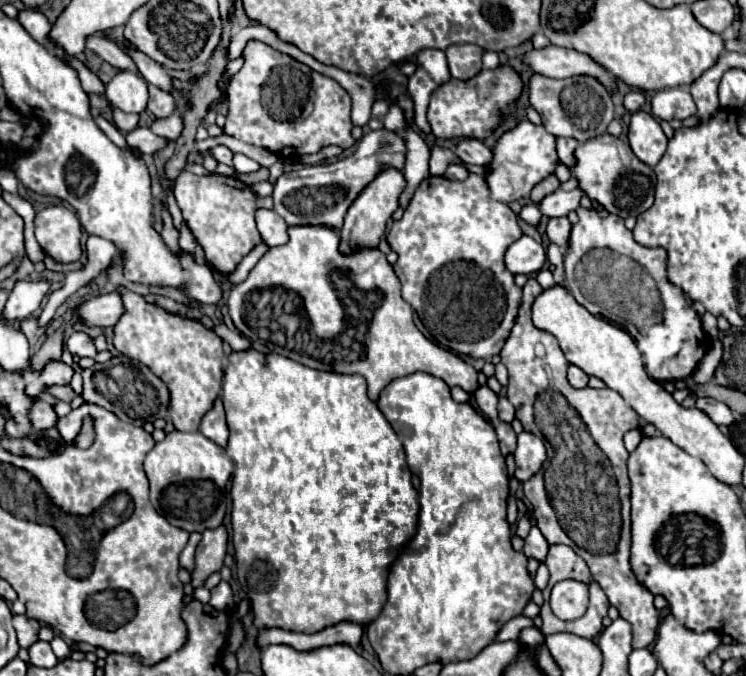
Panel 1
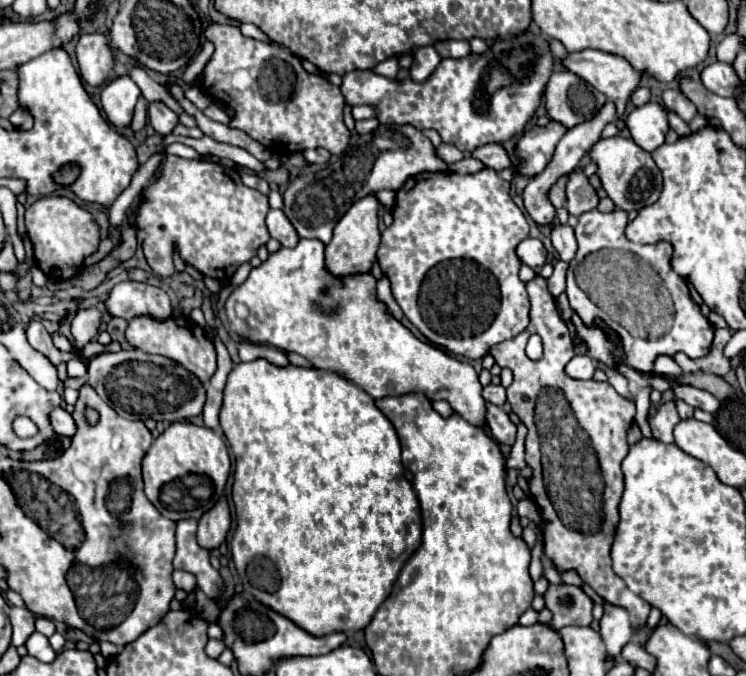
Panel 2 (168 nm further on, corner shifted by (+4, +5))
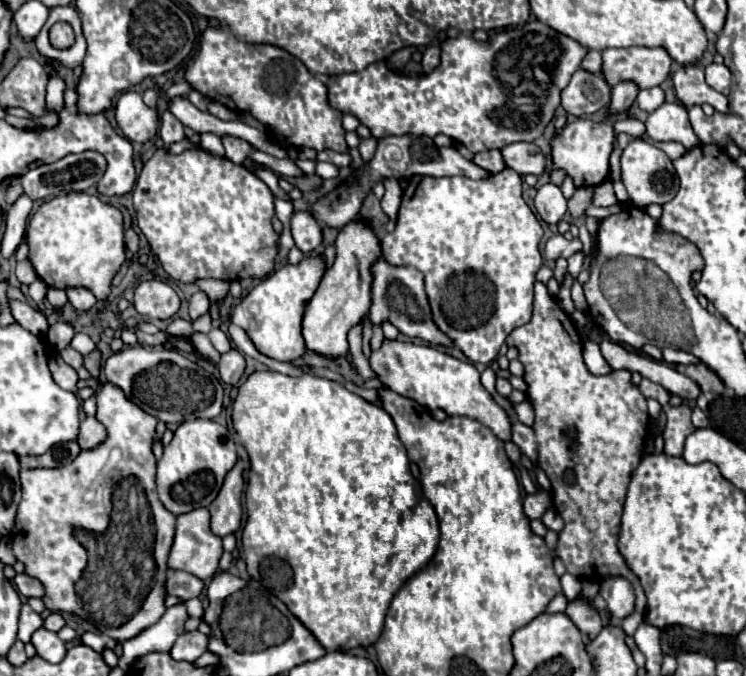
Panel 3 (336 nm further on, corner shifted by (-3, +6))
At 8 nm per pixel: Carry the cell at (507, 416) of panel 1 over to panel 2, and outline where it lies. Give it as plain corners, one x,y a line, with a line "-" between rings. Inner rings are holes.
487,385
483,389
482,396
485,397
485,401
493,403
493,405
503,405
505,403
505,387
503,385

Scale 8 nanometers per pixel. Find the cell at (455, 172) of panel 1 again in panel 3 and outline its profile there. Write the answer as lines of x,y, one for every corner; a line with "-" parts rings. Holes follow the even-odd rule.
486,150
486,152
478,152
472,160
476,166
488,170
490,174
496,174
500,170
504,170
504,162
502,162
502,154
500,150

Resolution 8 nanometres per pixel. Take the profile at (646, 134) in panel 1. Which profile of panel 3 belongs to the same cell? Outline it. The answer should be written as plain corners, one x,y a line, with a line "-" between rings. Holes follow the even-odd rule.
664,102
658,110
648,114
648,120
644,124
646,136
652,142
676,140
682,142
686,148
694,148
700,142
688,122
688,112
682,104

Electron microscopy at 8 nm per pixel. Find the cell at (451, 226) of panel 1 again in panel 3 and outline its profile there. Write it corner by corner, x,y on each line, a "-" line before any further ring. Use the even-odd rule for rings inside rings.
504,168
502,172
498,174
490,174
488,178
482,178
482,180
470,180
466,176
452,176
452,178
418,178
414,176
404,194
402,194
402,206
398,210
398,220
396,220
396,228
394,232
386,234
382,238
382,252
384,252
384,260
392,266
410,266
410,268
416,268
424,274
424,288
426,288
426,294
428,294
428,304
430,304
430,310
432,310
432,320
434,324
454,342
456,348
460,348
464,352
464,356
472,362
484,362
484,364
490,364
500,346
504,344
506,336
516,330
518,326
524,326
530,322
532,318
532,308
534,308
534,274
536,270
542,266
542,254
540,254
540,238
542,238
542,226
540,222
536,220
536,216
532,214
532,210
528,208
528,204
524,202
522,198
522,180
520,176
510,170
510,168

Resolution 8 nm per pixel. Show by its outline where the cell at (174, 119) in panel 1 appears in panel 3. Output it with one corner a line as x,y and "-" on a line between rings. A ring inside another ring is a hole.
200,134
200,142
198,142
198,146
200,146
202,150
212,152
212,154
220,154
220,156
224,156
224,148
222,148
222,144
220,144
220,138
214,136
214,134

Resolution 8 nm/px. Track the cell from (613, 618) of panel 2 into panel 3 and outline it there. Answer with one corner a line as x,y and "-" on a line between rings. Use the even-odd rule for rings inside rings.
606,578
606,582
600,584
600,594
614,618
624,620
634,612
634,592
624,578

